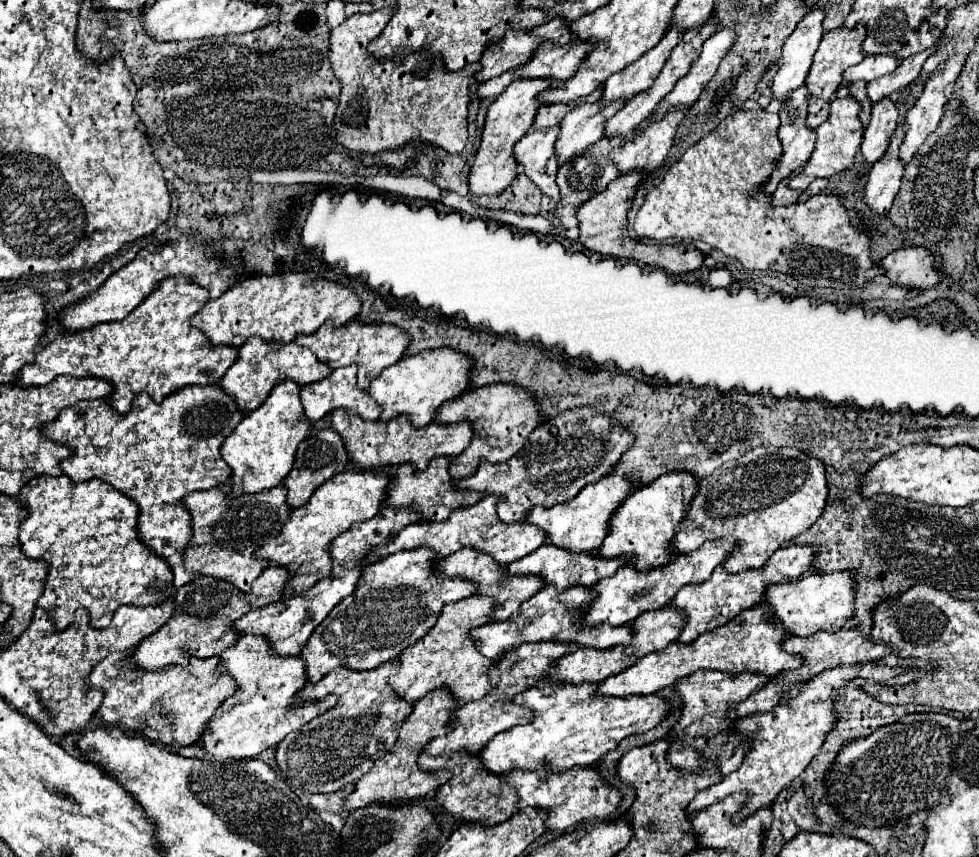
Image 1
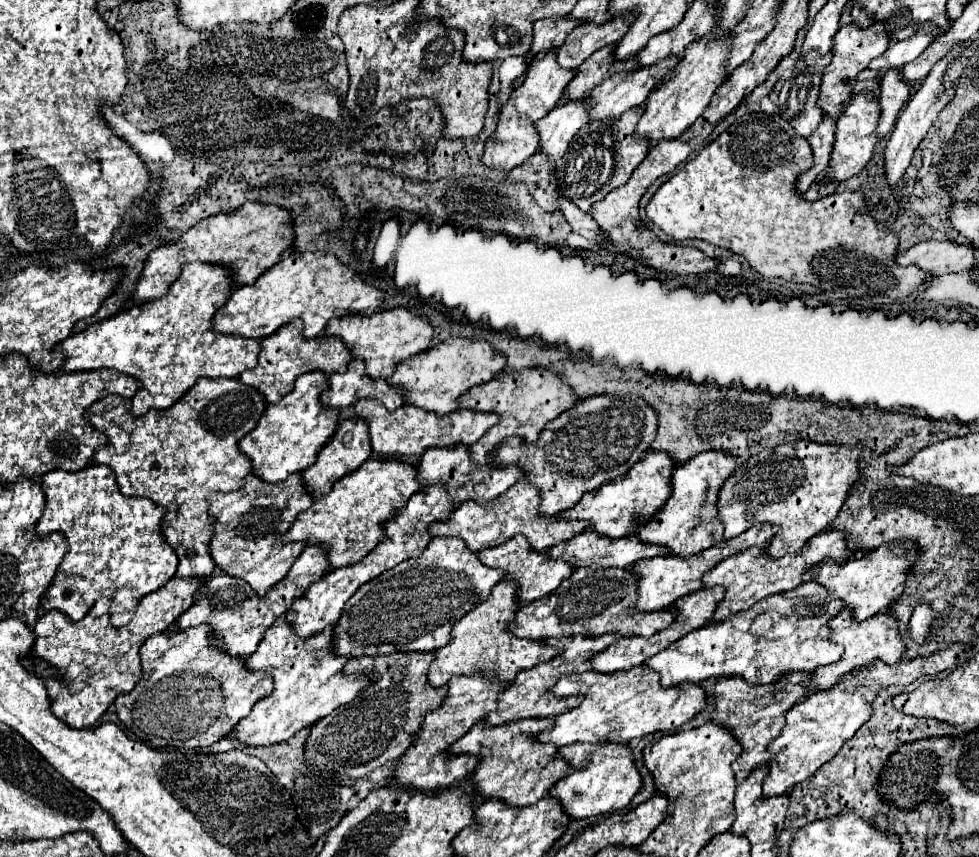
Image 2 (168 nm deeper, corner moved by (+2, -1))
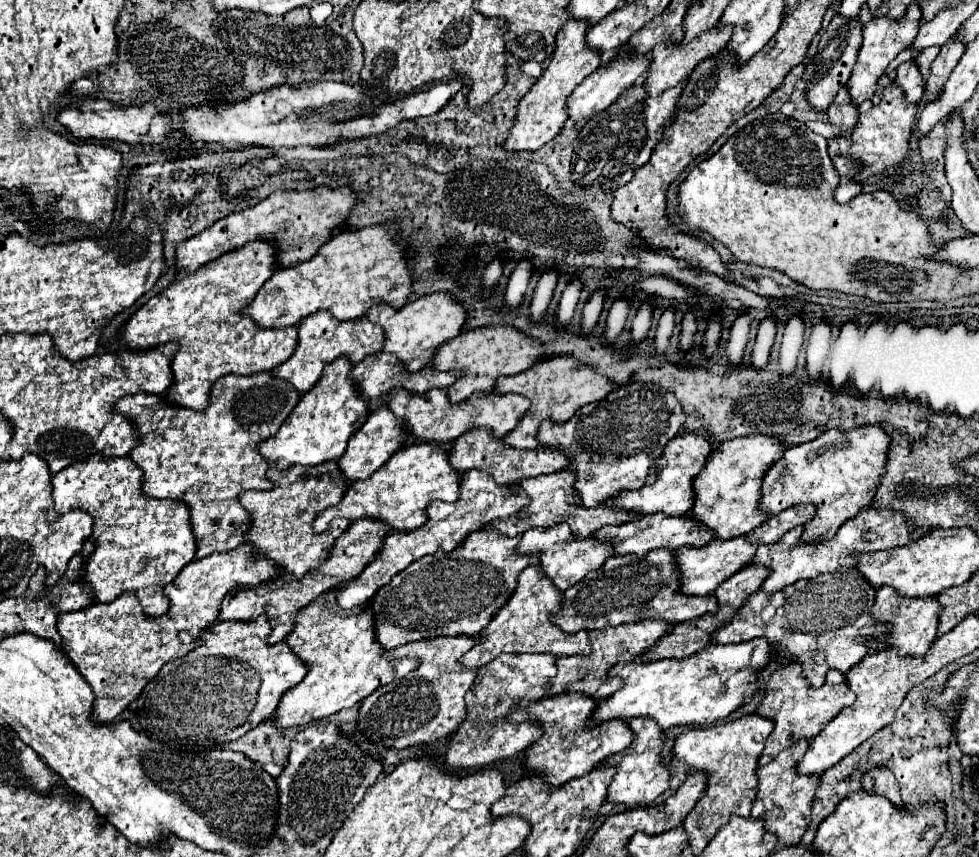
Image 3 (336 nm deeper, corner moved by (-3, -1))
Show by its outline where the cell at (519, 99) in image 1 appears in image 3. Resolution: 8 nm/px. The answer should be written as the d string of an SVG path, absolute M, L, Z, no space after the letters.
M567 21L561 27L555 39L555 49L549 67L543 71L543 75L537 79L537 83L531 87L531 91L521 99L517 107L515 123L511 127L509 137L503 143L505 151L537 151L561 131L563 123L567 121L565 99L587 75L591 75L601 65L601 57L597 55L597 51L589 51L585 47L587 29L589 25L583 21Z

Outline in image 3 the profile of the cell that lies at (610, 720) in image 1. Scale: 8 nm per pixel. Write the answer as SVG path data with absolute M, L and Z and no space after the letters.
M753 639L737 645L709 645L683 659L617 663L609 669L609 677L619 677L625 683L617 693L597 703L585 727L631 717L651 717L661 731L677 725L713 725L733 713L743 701L751 699L757 689L755 675L769 659L769 643L765 639Z

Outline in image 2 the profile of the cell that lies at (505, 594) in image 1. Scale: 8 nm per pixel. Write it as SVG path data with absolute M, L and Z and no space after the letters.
M516 535L508 543L502 543L498 547L478 551L478 559L488 567L508 571L506 579L518 581L520 603L530 603L534 599L550 595L568 575L572 575L572 567L568 567L568 563L564 563L564 559L544 559L544 553L532 551L532 547L528 547L528 541L522 535Z

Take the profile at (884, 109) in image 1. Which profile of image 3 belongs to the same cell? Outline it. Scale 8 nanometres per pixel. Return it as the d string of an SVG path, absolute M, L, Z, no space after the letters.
M915 61L901 63L899 69L897 69L897 77L895 77L893 83L903 89L905 103L919 103L921 101L925 81L923 81L923 77L921 77L919 67L915 65Z

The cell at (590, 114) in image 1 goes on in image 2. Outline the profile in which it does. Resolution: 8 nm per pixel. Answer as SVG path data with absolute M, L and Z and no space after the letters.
M672 55L672 59L662 59L660 63L654 63L652 67L642 67L642 69L636 69L636 71L624 71L622 75L614 75L612 79L608 79L608 81L604 81L602 85L594 87L594 89L590 91L590 99L592 99L592 105L590 105L590 119L616 117L616 115L622 115L624 111L628 111L628 109L632 109L632 107L642 105L642 103L648 99L652 87L654 87L660 79L664 79L664 75L668 75L668 71L672 71L672 69L678 65L680 59L682 59L680 55Z

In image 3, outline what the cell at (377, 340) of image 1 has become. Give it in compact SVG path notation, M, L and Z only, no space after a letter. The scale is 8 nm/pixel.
M433 293L427 297L419 297L417 301L407 303L401 309L393 309L389 305L373 305L365 313L365 317L371 323L383 327L385 331L381 351L393 353L405 365L407 371L419 371L431 363L431 357L441 343L459 335L461 325L465 323L465 309L449 295Z

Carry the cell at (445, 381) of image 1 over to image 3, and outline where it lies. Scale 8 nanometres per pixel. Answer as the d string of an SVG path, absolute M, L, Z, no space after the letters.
M481 327L457 335L455 339L437 347L431 365L439 371L459 371L457 381L447 389L453 405L467 401L473 393L489 393L495 387L497 377L517 375L529 369L537 359L543 357L543 349L537 339L523 335L515 327Z

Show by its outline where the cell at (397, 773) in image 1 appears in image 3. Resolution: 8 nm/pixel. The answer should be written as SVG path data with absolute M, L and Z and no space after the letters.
M499 655L495 661L477 669L477 679L465 695L467 717L453 733L447 751L445 767L449 769L483 769L499 759L521 753L533 739L537 727L533 723L511 723L511 713L523 711L529 703L545 697L545 683L557 673L555 655Z

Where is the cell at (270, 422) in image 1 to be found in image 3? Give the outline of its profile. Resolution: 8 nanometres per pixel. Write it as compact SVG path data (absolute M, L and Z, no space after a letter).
M345 357L325 365L321 379L311 391L299 397L297 407L283 421L279 431L257 445L257 451L267 459L269 467L285 471L293 465L321 465L345 453L349 437L369 415L367 401L357 395L355 383L349 379L351 367L353 365Z

